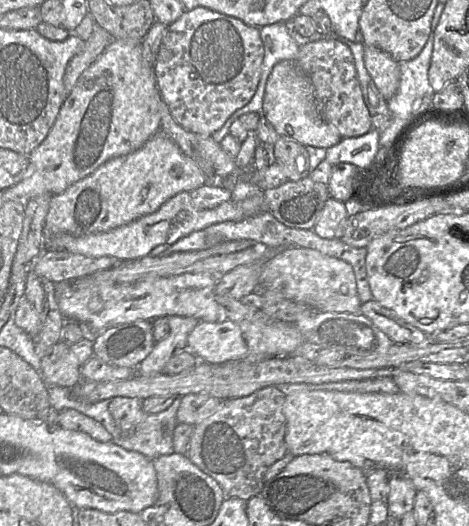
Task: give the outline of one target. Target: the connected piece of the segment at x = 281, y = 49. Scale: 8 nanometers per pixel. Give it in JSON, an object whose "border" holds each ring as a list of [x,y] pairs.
{"border":[[[284,22],[264,25],[259,29],[264,45],[264,58],[256,92],[248,104],[236,110],[225,124],[211,135],[217,143],[221,143],[229,133],[232,123],[240,116],[250,112],[263,114],[265,88],[274,65],[282,60],[296,61],[298,57],[300,45],[291,37]]]}

